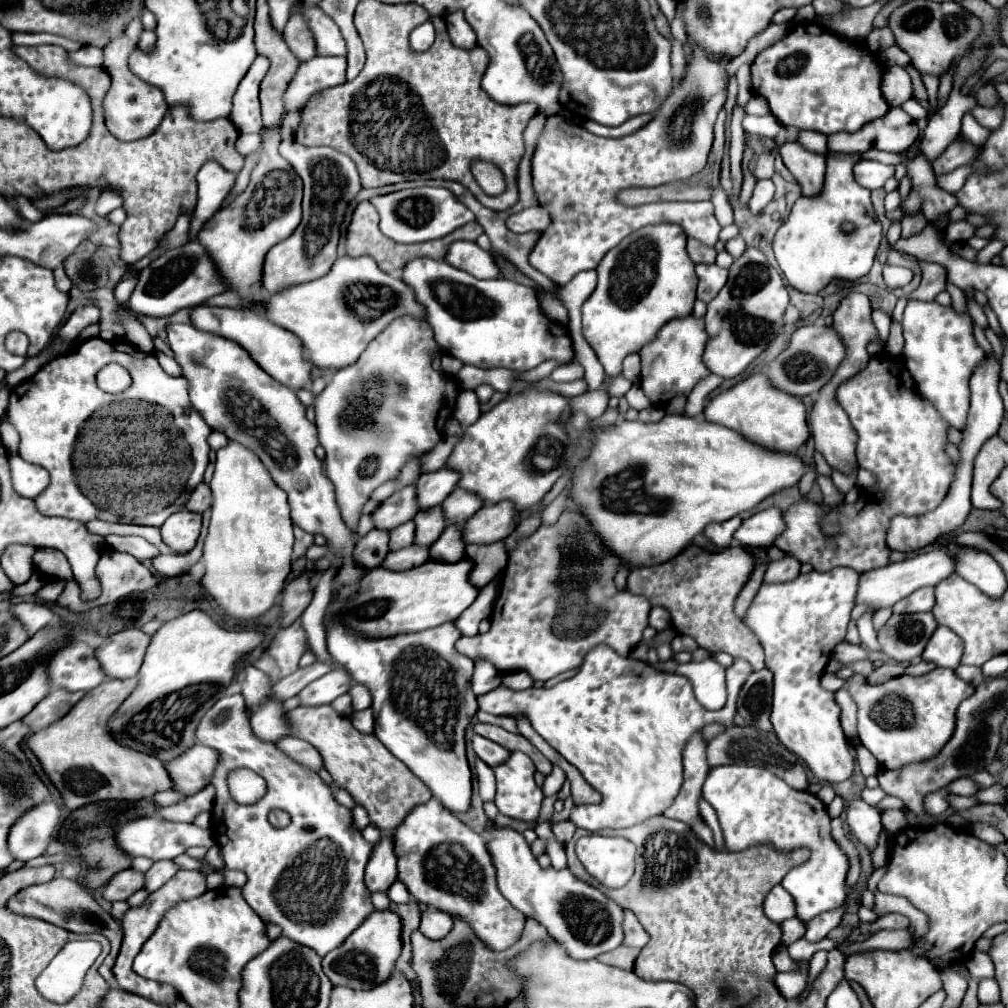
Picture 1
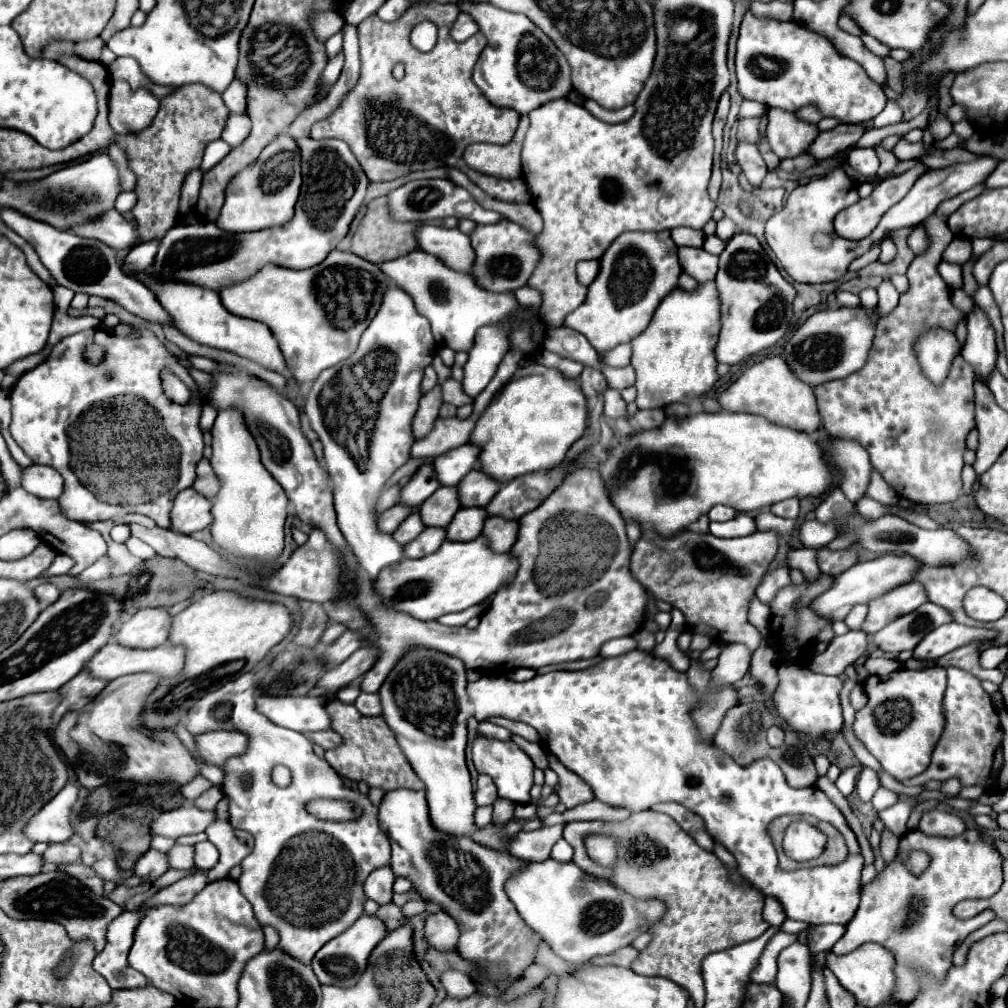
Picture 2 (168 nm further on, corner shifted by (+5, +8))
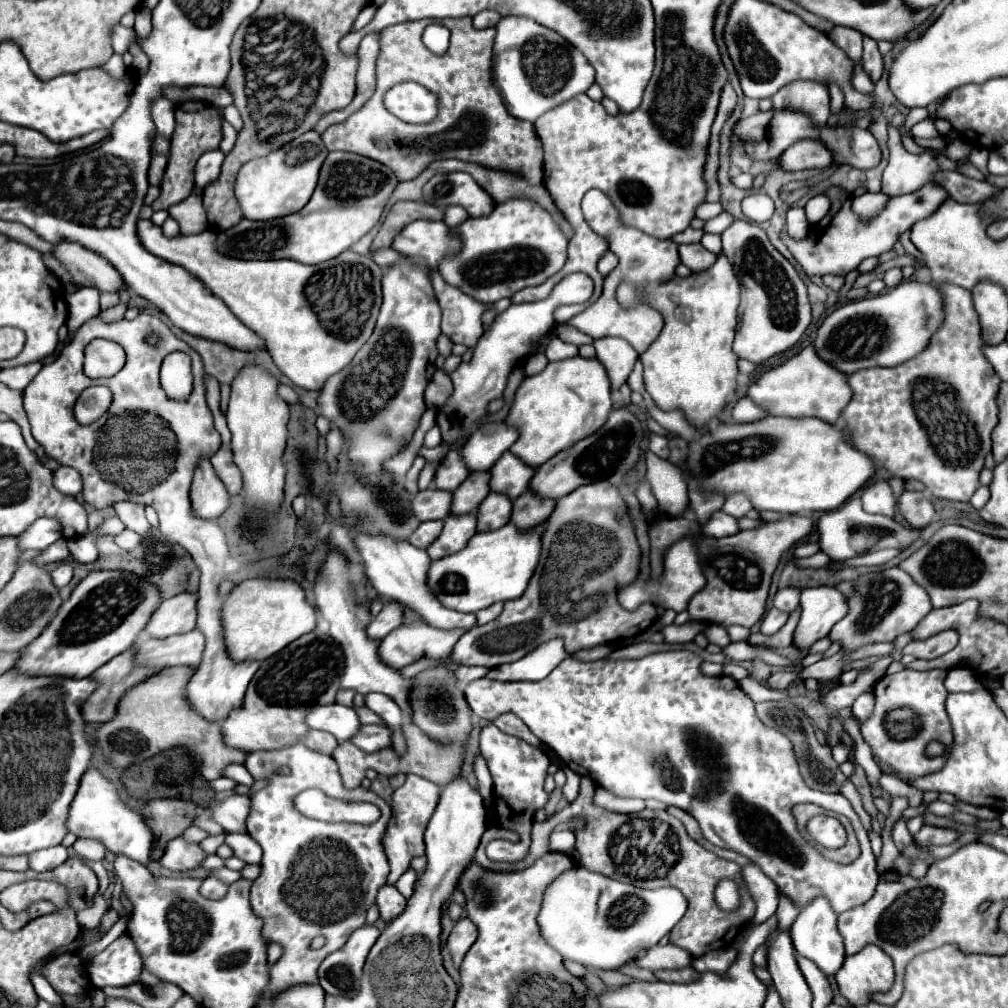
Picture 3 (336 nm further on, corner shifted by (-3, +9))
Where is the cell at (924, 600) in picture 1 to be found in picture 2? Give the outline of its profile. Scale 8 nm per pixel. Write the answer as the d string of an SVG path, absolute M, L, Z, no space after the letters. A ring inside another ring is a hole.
M916 581L904 583L868 603L868 615L866 615L866 621L862 623L860 631L874 635L882 627L886 627L890 621L898 619L900 615L908 615L908 613L916 611L926 601L928 601L926 591L920 583L916 583Z

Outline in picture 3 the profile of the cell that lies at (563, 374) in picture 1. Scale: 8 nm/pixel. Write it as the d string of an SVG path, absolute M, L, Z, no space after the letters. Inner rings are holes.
M554 338L548 348L546 348L546 358L550 362L558 362L558 360L564 360L564 358L572 358L578 354L578 346L574 344L566 344L562 342L560 338Z

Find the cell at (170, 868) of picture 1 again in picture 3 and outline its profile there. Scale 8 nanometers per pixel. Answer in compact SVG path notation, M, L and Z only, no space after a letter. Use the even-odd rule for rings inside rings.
M220 834L220 836L208 836L206 840L200 842L200 846L202 846L202 850L204 850L206 854L214 854L216 848L218 848L222 842L224 842L224 834Z

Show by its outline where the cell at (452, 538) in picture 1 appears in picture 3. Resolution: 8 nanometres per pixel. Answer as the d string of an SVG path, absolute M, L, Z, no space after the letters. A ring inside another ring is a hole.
M490 492L488 498L480 504L478 512L478 532L488 532L504 526L510 520L512 514L512 500L508 500L504 494Z

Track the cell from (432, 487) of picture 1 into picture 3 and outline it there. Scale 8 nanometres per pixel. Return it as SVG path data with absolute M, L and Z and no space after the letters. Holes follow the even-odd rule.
M492 422L474 432L460 448L460 456L468 466L468 472L490 470L490 466L516 442L518 432L504 422Z

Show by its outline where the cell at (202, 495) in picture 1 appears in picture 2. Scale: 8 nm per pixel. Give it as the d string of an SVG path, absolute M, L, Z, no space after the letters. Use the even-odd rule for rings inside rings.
M202 459L198 463L198 469L196 469L196 481L194 481L194 489L200 491L200 495L208 497L208 499L214 499L218 489L220 489L220 479L216 477L214 469L210 467L210 461L208 459Z

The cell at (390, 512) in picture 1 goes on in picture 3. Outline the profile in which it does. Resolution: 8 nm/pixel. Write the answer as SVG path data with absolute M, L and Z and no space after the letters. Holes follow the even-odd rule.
M456 450L448 452L446 458L438 464L436 468L436 478L434 478L434 484L432 488L436 490L448 490L448 492L454 492L468 476L468 470L460 458L460 454Z

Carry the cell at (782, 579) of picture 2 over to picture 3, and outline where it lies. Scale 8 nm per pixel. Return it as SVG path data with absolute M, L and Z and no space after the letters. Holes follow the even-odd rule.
M788 586L788 588L780 588L776 598L774 598L774 606L782 612L792 612L800 602L800 588L796 586Z

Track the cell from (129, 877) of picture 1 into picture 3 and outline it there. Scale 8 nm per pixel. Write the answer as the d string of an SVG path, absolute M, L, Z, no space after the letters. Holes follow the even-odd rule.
M174 838L172 842L168 842L160 864L172 872L186 872L198 868L204 858L206 854L198 844L188 844L182 838Z

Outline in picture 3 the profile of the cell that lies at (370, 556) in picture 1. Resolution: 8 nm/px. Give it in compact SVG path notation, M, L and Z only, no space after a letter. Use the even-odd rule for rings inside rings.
M428 488L424 492L418 492L412 498L412 514L416 514L416 518L420 522L444 520L448 516L448 510L450 510L450 500L452 500L450 492Z

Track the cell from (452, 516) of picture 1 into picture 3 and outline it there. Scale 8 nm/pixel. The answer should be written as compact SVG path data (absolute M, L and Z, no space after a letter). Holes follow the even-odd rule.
M504 452L500 456L500 460L492 466L490 490L504 494L510 500L516 500L520 494L524 494L528 490L532 474L534 474L534 468L526 466L514 454Z

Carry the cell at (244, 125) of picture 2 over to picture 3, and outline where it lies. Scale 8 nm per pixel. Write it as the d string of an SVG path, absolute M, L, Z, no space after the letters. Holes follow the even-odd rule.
M228 106L228 108L224 108L224 118L236 128L236 132L240 132L240 126L244 126L244 122L242 122L240 112L236 110L236 106Z

